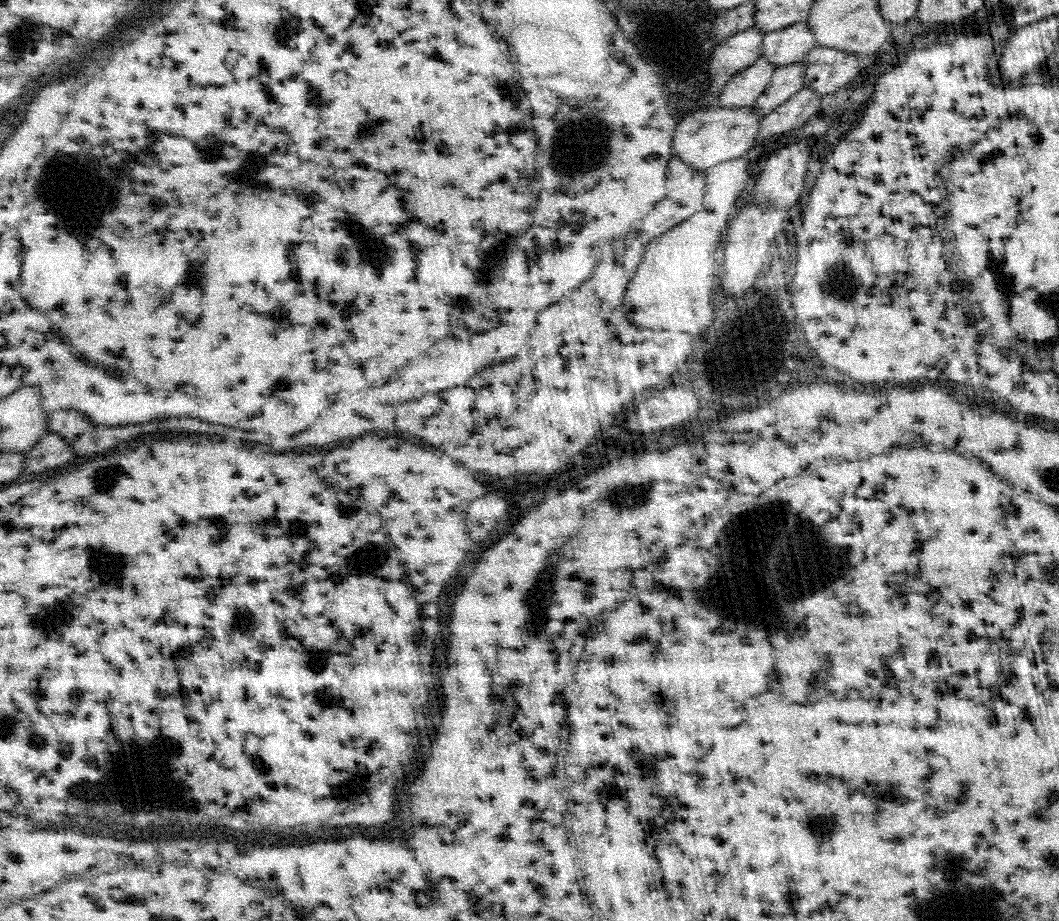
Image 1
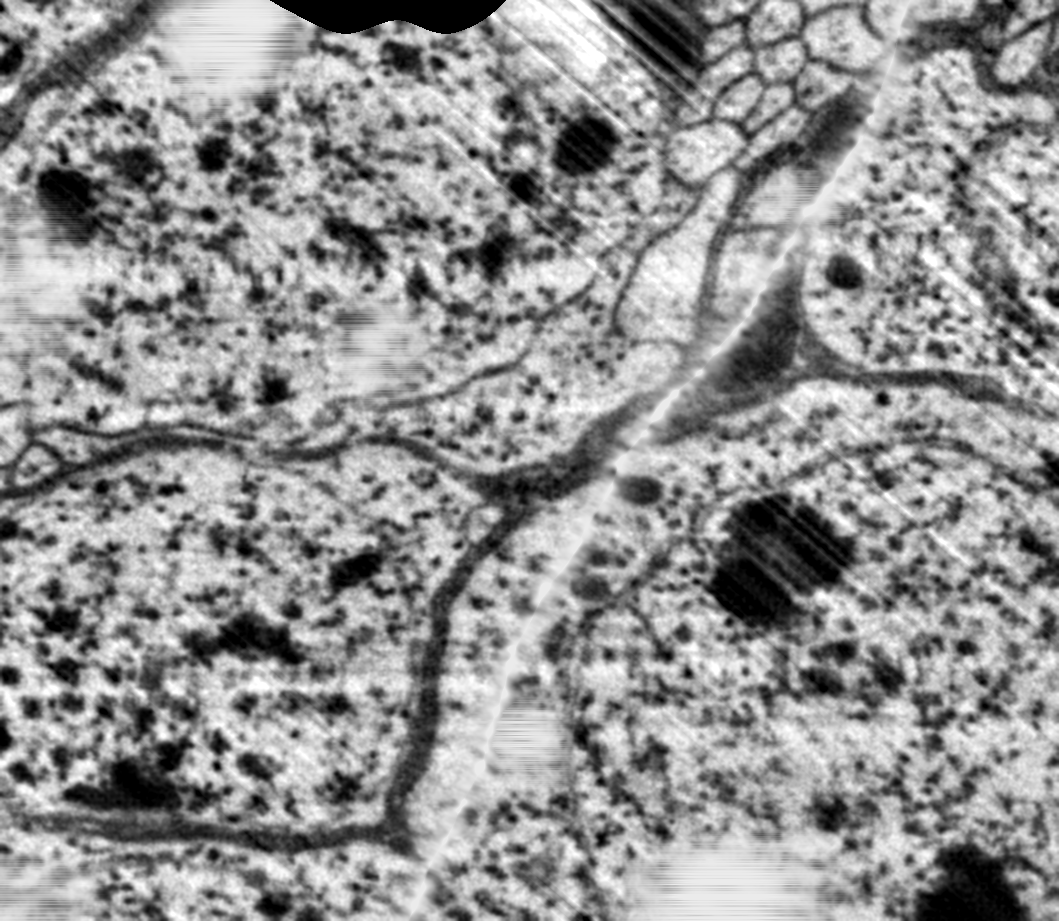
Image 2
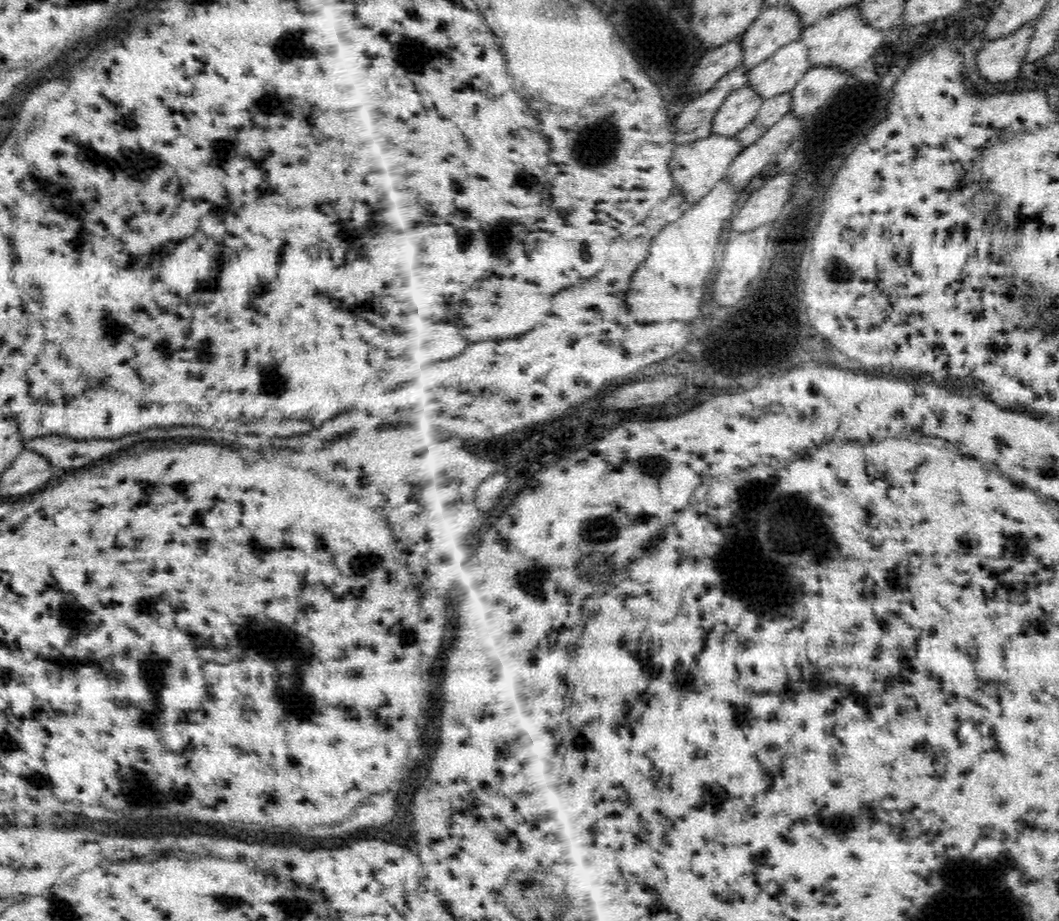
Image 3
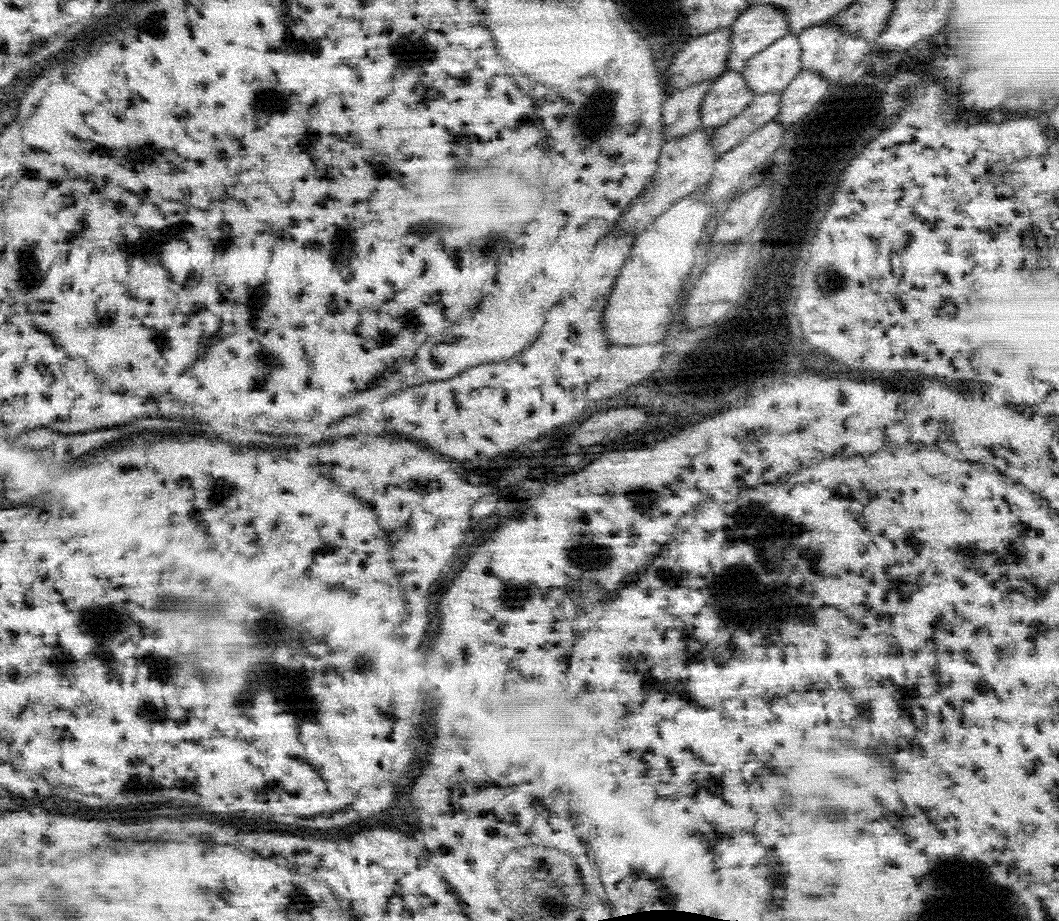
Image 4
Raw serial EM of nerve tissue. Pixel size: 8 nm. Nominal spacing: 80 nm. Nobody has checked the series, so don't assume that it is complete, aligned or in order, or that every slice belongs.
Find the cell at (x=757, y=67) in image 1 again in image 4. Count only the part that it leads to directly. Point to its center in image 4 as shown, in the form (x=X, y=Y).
(x=730, y=95)

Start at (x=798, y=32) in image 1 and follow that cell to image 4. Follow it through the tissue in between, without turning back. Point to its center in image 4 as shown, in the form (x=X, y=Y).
(x=771, y=71)

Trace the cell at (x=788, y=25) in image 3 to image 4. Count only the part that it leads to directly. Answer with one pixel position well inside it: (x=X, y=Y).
(x=760, y=25)

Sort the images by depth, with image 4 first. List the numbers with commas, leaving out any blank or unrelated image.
4, 3, 2, 1

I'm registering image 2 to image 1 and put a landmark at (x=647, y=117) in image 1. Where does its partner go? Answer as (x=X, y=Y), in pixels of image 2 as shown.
(x=643, y=124)

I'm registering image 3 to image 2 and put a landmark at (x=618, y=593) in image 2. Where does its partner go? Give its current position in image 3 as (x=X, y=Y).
(x=618, y=571)

